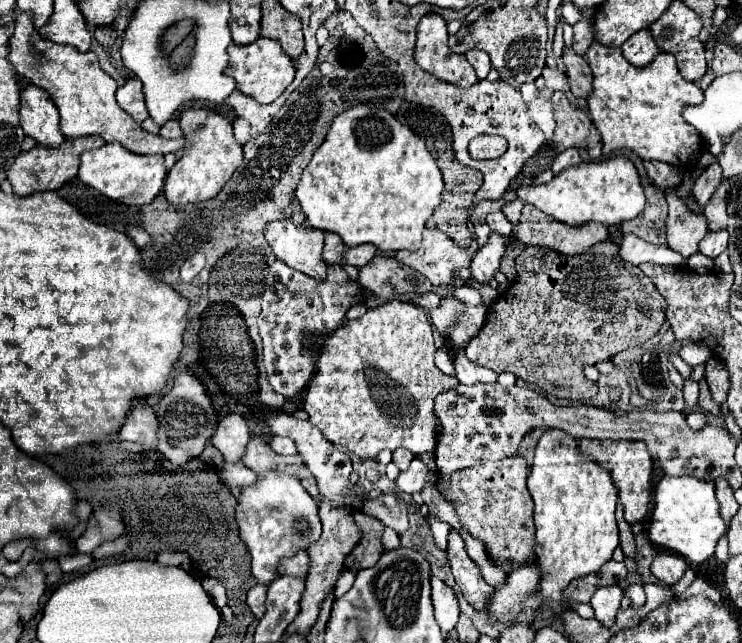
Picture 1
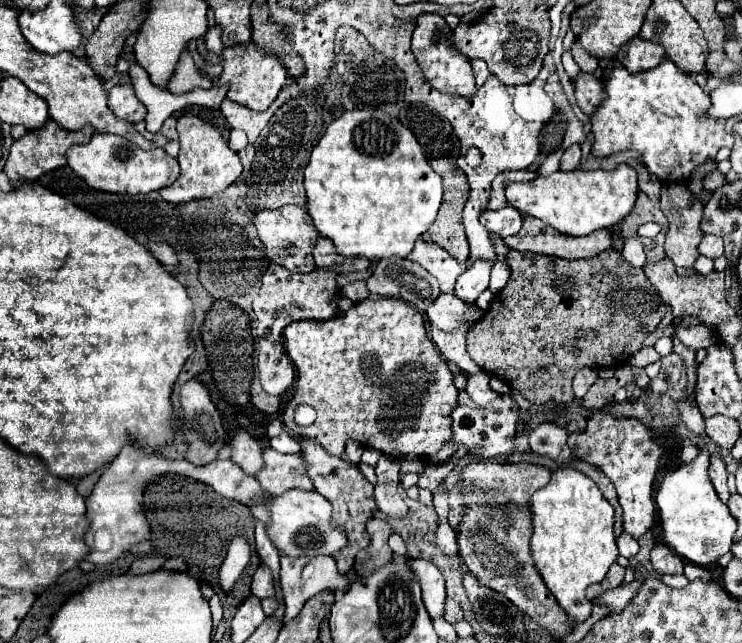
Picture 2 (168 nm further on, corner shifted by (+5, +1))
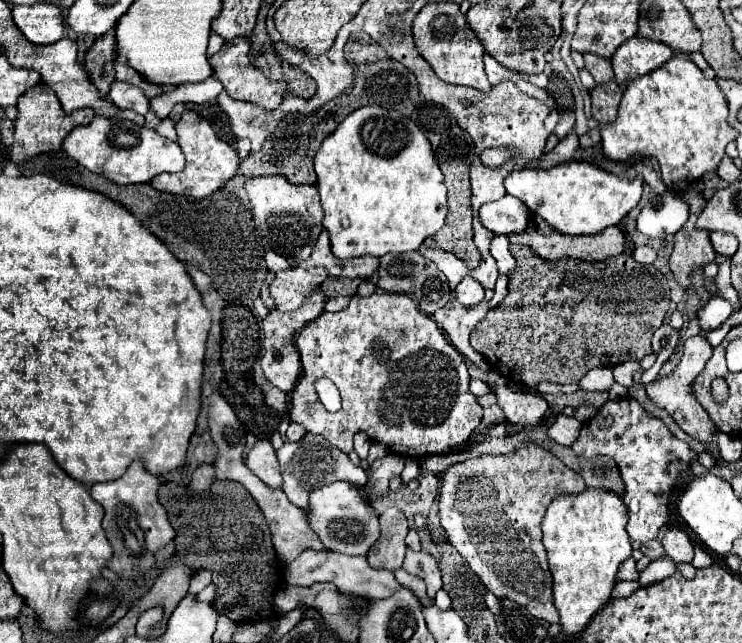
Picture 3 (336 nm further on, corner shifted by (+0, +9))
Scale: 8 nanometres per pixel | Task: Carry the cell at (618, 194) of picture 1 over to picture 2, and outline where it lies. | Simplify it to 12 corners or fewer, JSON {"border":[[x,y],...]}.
{"border":[[556,171],[508,205],[572,237],[632,211],[636,171]]}

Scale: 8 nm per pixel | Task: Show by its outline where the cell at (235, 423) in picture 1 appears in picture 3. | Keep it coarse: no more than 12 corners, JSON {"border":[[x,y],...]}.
{"border":[[257,439],[245,465],[269,487],[281,471],[269,439]]}

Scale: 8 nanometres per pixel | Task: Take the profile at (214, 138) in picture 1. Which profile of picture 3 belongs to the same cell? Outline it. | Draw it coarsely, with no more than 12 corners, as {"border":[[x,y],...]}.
{"border":[[209,121],[175,125],[187,165],[151,179],[159,191],[201,199],[235,177],[241,159]]}

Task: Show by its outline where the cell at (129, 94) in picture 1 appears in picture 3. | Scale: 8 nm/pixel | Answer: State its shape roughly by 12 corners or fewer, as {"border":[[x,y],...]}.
{"border":[[125,81],[111,85],[109,99],[119,109],[149,111],[149,99]]}

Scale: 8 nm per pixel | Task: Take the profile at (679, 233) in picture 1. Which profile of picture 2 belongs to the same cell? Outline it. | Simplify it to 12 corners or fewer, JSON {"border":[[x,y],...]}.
{"border":[[684,183],[662,187],[664,251],[676,267],[698,259],[702,203]]}

